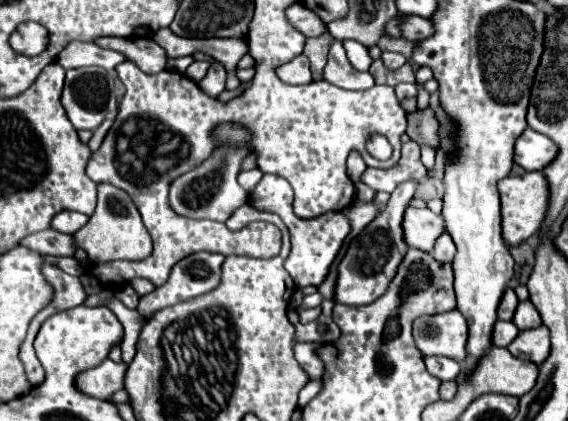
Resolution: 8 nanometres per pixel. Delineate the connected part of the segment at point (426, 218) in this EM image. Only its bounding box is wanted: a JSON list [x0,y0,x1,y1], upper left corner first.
[401,206,445,252]

